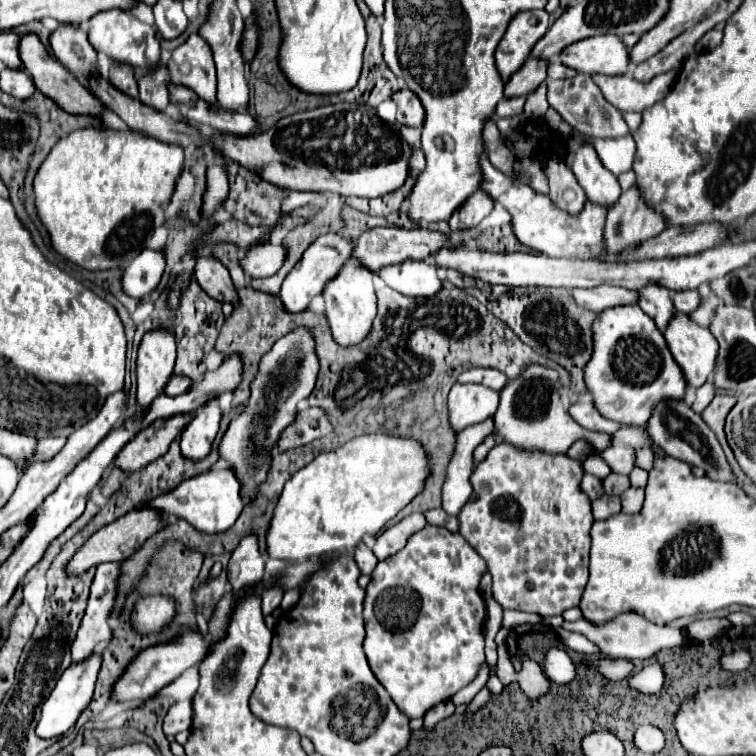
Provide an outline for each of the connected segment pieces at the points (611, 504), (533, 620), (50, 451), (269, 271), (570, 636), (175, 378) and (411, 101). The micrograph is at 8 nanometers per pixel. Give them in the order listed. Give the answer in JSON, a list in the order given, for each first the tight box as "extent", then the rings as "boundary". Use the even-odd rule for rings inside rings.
[{"extent":[592,496,622,520],"boundary":[[[600,496],[598,500],[592,502],[592,514],[594,514],[594,520],[604,520],[608,516],[614,516],[614,514],[620,514],[622,512],[622,504],[620,504],[620,498],[618,496]]]},{"extent":[502,610,542,628],"boundary":[[[504,610],[502,628],[516,628],[520,624],[542,624],[542,616],[528,614],[528,612],[518,612],[518,610]]]},{"extent":[28,436,66,464],"boundary":[[[47,436],[38,440],[36,456],[32,456],[32,460],[28,460],[28,464],[34,464],[36,460],[52,460],[52,456],[56,456],[65,444],[66,438],[64,437]]]},{"extent":[240,244,288,278],"boundary":[[[274,244],[254,246],[240,260],[240,266],[252,278],[268,278],[268,276],[274,276],[282,268],[286,256],[288,256],[288,250],[282,244],[280,246],[274,246]]]},{"extent":[556,628,598,654],"boundary":[[[556,628],[556,634],[558,634],[558,640],[568,650],[574,650],[574,652],[580,652],[580,654],[598,654],[598,648],[592,646],[592,642],[588,642],[582,634],[564,632],[564,628]]]},{"extent":[164,374,192,396],"boundary":[[[172,374],[172,380],[168,380],[168,388],[164,388],[164,394],[178,396],[178,394],[184,394],[190,386],[192,386],[192,380],[188,376]]]},{"extent":[392,90,424,128],"boundary":[[[398,90],[398,92],[392,94],[392,100],[398,106],[396,120],[400,124],[412,126],[412,128],[422,128],[424,108],[422,108],[422,102],[418,100],[418,96],[412,90]]]}]

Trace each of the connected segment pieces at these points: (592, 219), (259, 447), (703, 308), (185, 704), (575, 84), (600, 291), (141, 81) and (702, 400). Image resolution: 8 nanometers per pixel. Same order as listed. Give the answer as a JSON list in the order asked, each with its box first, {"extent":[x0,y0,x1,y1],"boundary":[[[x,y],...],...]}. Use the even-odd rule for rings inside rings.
[{"extent":[480,156,606,260],"boundary":[[[480,156],[480,168],[484,172],[484,180],[480,182],[480,190],[490,192],[494,202],[500,202],[512,216],[512,230],[514,236],[528,248],[544,252],[548,256],[556,258],[578,258],[578,260],[592,260],[602,254],[604,250],[604,220],[606,210],[602,206],[586,202],[584,210],[578,216],[568,216],[566,212],[558,210],[548,196],[532,192],[526,184],[520,184],[512,180],[510,176],[496,170],[490,160],[482,160]]]},{"extent":[218,326,318,504],"boundary":[[[298,326],[288,332],[288,336],[282,336],[272,350],[262,356],[258,372],[250,382],[250,398],[242,412],[230,422],[218,444],[218,456],[230,464],[230,470],[240,480],[240,496],[246,504],[252,502],[256,488],[266,480],[270,470],[270,452],[278,446],[284,428],[296,420],[298,402],[306,400],[314,392],[318,366],[316,340],[308,326]]]},{"extent":[689,299,720,329],"boundary":[[[707,299],[701,302],[699,307],[689,316],[698,325],[709,329],[716,306],[719,306],[720,303],[719,299]]]},{"extent":[164,700,192,736],"boundary":[[[192,700],[176,702],[164,718],[164,732],[170,736],[188,730],[190,726],[192,726]]]},{"extent":[548,74,630,138],"boundary":[[[578,74],[568,80],[548,80],[548,102],[574,130],[590,138],[616,138],[630,134],[622,114],[612,104],[608,104],[608,100],[604,100],[590,74]]]},{"extent":[572,286,640,314],"boundary":[[[596,286],[590,290],[574,288],[572,296],[578,306],[588,308],[596,314],[604,312],[604,308],[614,308],[620,304],[638,304],[640,294],[626,290],[626,288],[614,288],[614,286]]]},{"extent":[138,62,170,112],"boundary":[[[162,62],[156,70],[144,74],[142,78],[138,78],[138,88],[140,88],[140,100],[144,100],[144,104],[148,104],[150,108],[156,108],[158,112],[164,112],[166,106],[170,104],[168,100],[168,72],[166,72],[166,64]]]},{"extent":[692,380,716,414],"boundary":[[[711,380],[705,382],[701,387],[696,390],[695,400],[692,404],[692,409],[701,414],[703,410],[710,404],[714,398],[716,388]]]}]

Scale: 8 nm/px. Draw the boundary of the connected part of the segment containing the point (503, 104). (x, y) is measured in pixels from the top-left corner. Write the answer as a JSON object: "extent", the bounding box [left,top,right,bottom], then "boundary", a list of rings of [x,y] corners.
{"extent":[496,96,524,118],"boundary":[[[524,96],[510,98],[510,100],[500,100],[500,104],[496,106],[496,118],[520,116],[522,114],[522,106],[524,106]]]}

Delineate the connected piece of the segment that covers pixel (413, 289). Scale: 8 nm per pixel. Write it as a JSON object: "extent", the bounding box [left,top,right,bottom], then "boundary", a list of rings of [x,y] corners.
{"extent":[380,260,442,296],"boundary":[[[404,260],[394,266],[386,266],[380,270],[380,278],[394,290],[402,292],[404,296],[436,296],[442,288],[442,280],[438,278],[436,266],[424,260]]]}

